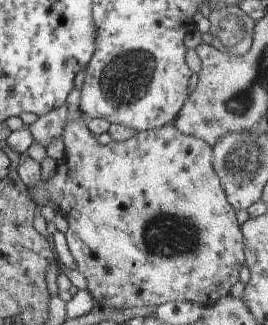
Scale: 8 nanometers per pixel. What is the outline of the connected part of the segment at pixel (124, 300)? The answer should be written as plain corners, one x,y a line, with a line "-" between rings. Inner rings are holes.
67,119
63,133
65,143
65,157
57,165
56,174
46,182
40,180
40,163
32,160
27,154
22,155
17,167
20,179
29,189
31,198
38,207
46,205
50,200
54,201
67,217
69,228
65,233
70,253
78,265
78,271
82,273
88,283
87,290
94,301
101,307
120,309
127,307
144,307
162,305
168,302
191,301
213,306
222,296
231,293
231,287
239,280
240,269
245,263
243,248
243,233
241,225
236,219
236,210
229,204
225,189
222,189
221,179
213,168
213,146
208,145
203,139
189,136
178,131
176,126
166,125
151,130
136,132
126,141
114,141
102,145
88,129
86,121

